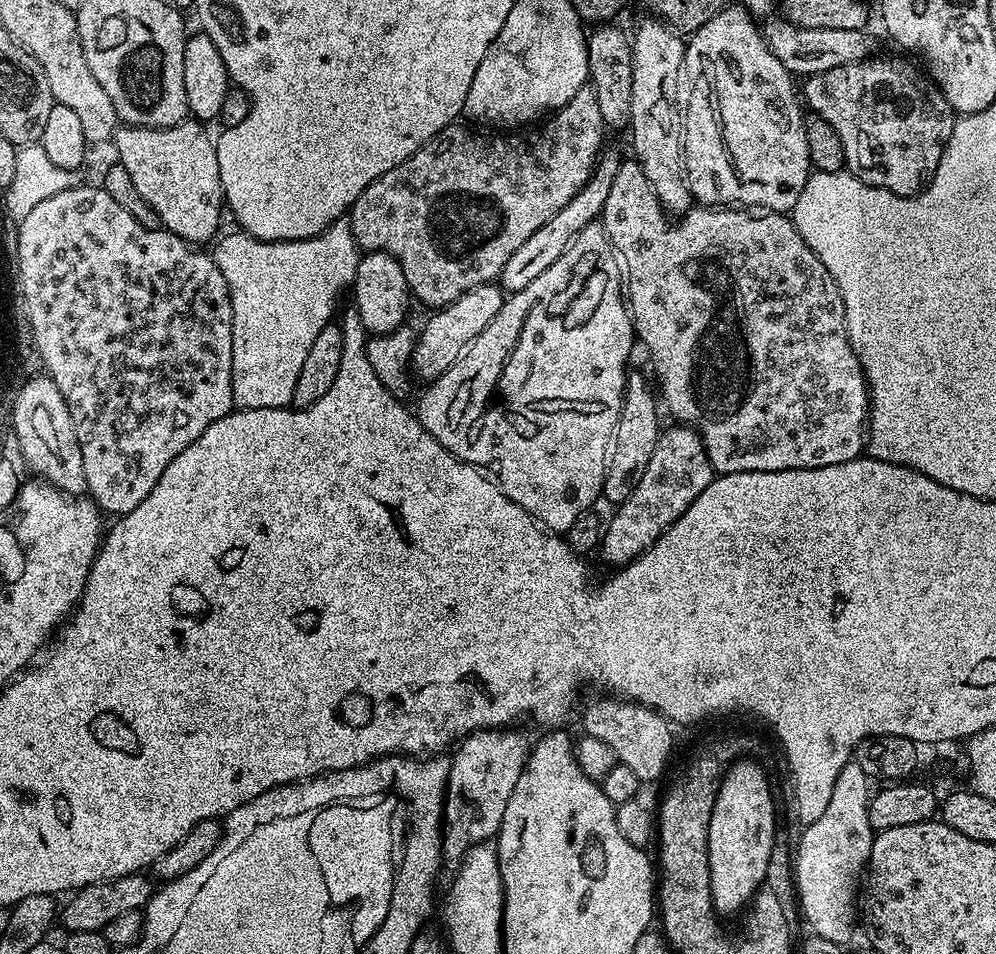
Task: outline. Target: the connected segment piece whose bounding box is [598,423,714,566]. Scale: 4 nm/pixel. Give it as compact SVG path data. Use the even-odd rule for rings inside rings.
M677 423L672 427L676 428L665 427L661 431L658 446L654 446L654 455L642 474L642 482L632 485L632 493L615 505L613 512L616 513L606 520L598 552L611 566L629 564L651 548L714 478L712 463L698 433L687 424Z

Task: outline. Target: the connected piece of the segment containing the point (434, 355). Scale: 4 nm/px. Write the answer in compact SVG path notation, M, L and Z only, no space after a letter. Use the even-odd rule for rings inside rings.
M499 283L479 284L474 286L474 290L462 294L462 298L450 302L435 314L429 315L432 317L425 322L424 329L419 329L416 337L416 349L412 351L410 361L411 375L415 379L417 376L424 382L431 382L438 379L440 375L446 374L470 344L490 326L494 314L502 309L505 299L506 293Z

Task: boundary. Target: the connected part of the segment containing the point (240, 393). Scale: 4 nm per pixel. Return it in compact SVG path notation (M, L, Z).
M344 218L334 221L325 232L305 240L259 240L249 236L243 230L235 231L229 236L221 235L215 241L216 249L211 249L210 252L212 259L216 261L218 270L222 270L222 278L226 278L226 286L230 290L232 299L232 402L237 409L286 408L291 405L294 398L294 386L298 383L298 373L302 371L302 362L306 362L306 353L309 352L310 346L314 346L314 338L318 338L318 334L322 334L322 330L327 324L333 323L332 315L336 312L336 303L339 302L340 295L343 292L345 295L346 290L351 289L362 250L356 244L351 223Z

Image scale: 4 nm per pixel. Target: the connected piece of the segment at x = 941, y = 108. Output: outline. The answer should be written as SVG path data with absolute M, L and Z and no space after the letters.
M876 59L850 62L846 66L807 77L803 81L802 96L806 104L808 99L807 107L826 118L826 122L834 126L838 138L842 138L847 171L870 186L890 190L899 196L917 196L938 170L938 162L942 162L942 150L946 150L946 142L950 142L957 117L939 88L915 63Z

